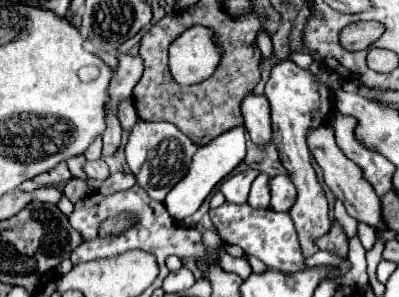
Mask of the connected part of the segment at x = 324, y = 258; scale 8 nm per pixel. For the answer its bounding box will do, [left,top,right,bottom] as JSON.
[305,251,347,267]

